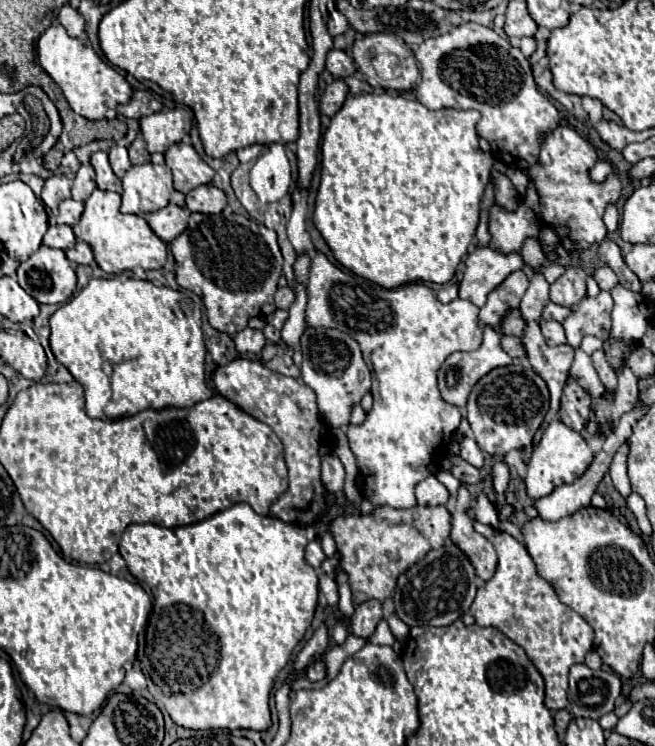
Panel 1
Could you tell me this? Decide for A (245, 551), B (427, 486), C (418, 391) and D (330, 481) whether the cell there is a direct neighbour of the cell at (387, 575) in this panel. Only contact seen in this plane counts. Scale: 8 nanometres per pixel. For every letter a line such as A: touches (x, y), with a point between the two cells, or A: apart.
A: touches (336, 518)
B: touches (430, 506)
C: touches (394, 506)
D: apart

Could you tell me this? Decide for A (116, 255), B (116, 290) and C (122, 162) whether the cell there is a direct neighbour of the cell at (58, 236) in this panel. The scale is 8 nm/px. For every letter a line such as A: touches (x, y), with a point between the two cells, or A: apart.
A: touches (74, 234)
B: apart
C: apart

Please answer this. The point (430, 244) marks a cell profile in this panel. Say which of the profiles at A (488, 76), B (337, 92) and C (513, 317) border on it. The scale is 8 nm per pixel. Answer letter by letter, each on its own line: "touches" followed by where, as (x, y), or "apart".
A: touches (455, 108)
B: touches (338, 108)
C: apart

